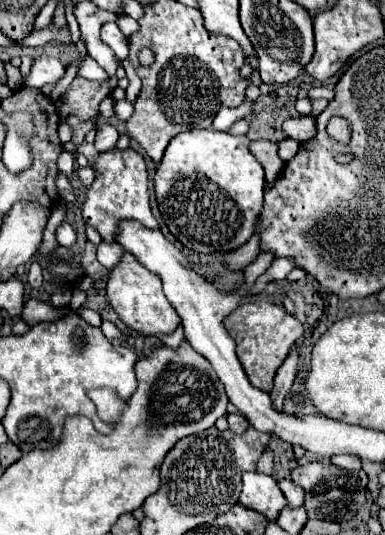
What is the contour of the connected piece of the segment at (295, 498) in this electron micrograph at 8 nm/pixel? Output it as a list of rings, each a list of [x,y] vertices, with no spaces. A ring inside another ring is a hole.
[[[285,478],[285,480],[279,480],[277,482],[279,484],[279,488],[281,488],[281,492],[285,494],[285,498],[287,498],[287,506],[289,508],[299,508],[299,506],[303,506],[303,490],[299,488],[299,486],[295,486],[289,478]]]

